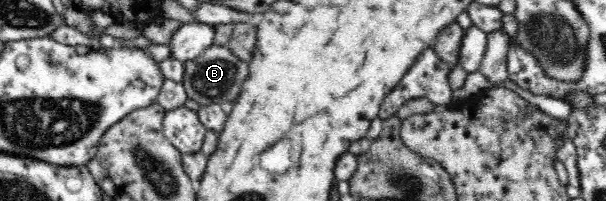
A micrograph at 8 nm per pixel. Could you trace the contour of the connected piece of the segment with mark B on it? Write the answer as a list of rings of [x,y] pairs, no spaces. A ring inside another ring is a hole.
[[[215,44],[205,49],[197,59],[185,61],[184,66],[185,77],[182,84],[187,90],[187,97],[201,106],[215,102],[224,106],[233,103],[239,97],[243,82],[250,72],[248,62],[239,59],[227,46],[219,47]]]

